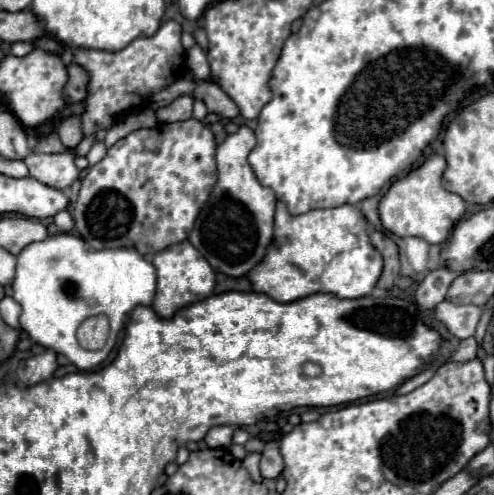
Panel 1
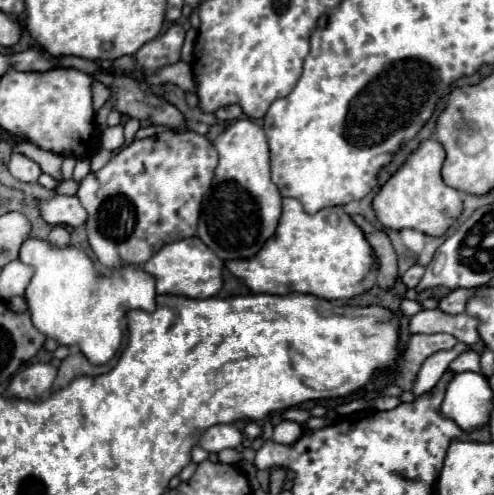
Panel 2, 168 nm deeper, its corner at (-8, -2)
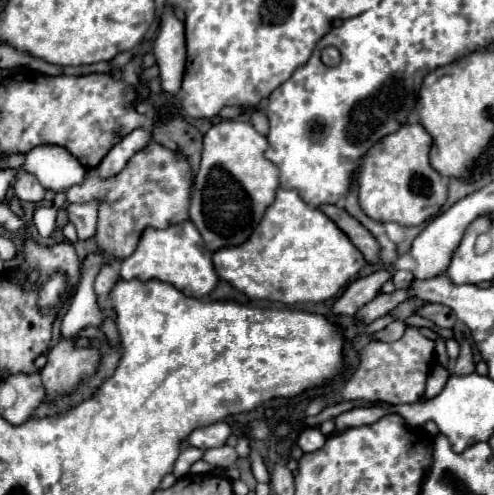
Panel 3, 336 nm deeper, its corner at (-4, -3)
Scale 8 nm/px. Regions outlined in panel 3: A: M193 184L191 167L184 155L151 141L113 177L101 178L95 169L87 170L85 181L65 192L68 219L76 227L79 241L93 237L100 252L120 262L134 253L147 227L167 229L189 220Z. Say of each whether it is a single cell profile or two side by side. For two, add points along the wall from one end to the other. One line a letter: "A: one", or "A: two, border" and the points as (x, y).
A: two, border (67, 204), (87, 202), (92, 199), (96, 199), (99, 202), (96, 231), (93, 237)

